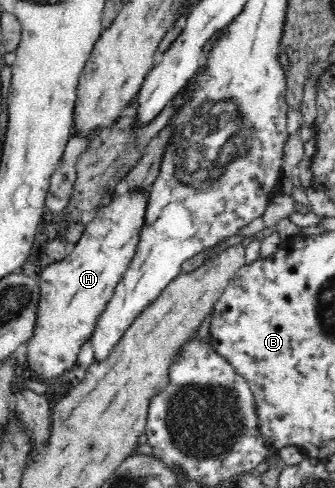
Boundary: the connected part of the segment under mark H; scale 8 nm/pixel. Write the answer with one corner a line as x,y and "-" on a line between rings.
151,189
129,190
125,195
113,191
111,200
95,211
91,221
84,223
85,230
68,254
43,269
38,320
25,355
28,367
42,379
67,373
77,363
81,347
91,339
99,314
137,251
149,193

